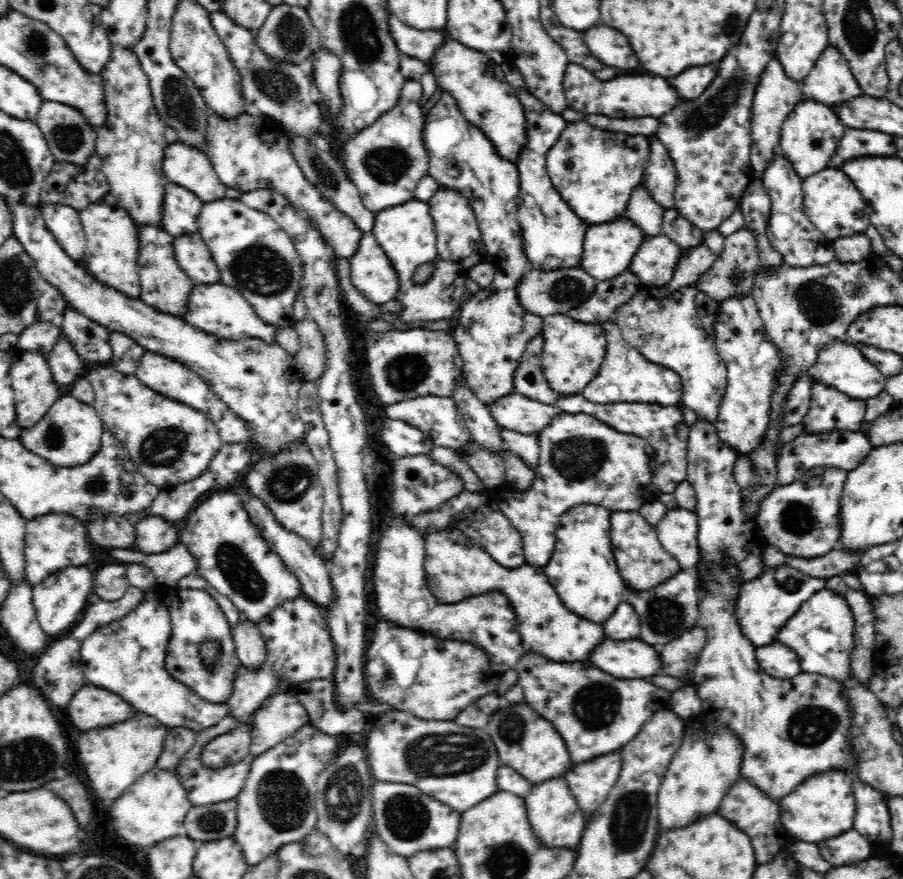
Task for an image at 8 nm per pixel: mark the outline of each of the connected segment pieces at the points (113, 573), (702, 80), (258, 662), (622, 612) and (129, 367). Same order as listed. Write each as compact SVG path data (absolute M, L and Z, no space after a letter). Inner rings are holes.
M113 563L104 568L98 568L94 572L93 590L101 600L120 600L131 587L127 579L126 567L119 563Z
M714 64L696 66L696 68L688 68L688 72L682 72L680 76L674 76L670 84L672 88L676 88L676 92L682 98L698 98L708 88L714 76L716 76Z
M242 619L232 631L241 665L250 671L259 669L265 663L267 648L258 624Z
M623 600L616 607L616 612L606 620L604 632L614 640L632 640L634 636L640 636L640 624L634 607Z
M111 331L109 336L113 356L110 364L125 375L134 375L140 358L145 354L144 348L128 335Z

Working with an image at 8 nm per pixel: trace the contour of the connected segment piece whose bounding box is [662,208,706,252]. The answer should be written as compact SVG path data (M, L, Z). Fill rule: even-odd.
M676 208L664 211L662 228L663 234L684 252L705 244L706 231L696 228Z

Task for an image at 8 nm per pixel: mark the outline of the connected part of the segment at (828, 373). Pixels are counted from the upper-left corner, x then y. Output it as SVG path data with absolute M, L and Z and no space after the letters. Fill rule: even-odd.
M843 339L828 343L818 352L818 359L810 368L809 373L815 380L833 386L852 398L862 400L872 398L885 389L887 378L876 368L876 365L868 361L868 357L864 357L862 348Z

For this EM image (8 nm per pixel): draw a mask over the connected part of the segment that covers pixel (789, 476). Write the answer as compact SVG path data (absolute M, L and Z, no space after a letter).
M836 430L820 434L802 434L781 448L776 462L776 480L780 485L792 484L808 470L818 467L851 471L864 462L872 449L867 435L862 433Z

